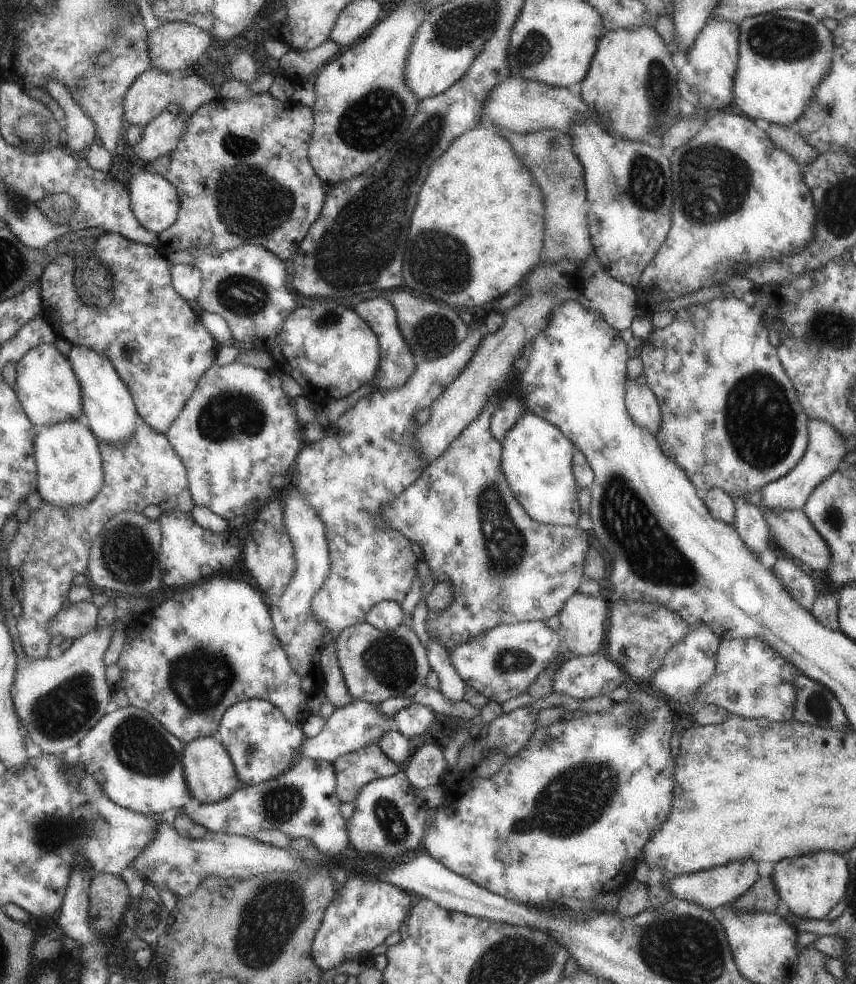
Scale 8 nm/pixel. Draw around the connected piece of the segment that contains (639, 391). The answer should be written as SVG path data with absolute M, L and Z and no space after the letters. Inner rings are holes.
M626 378L625 404L632 420L656 435L662 414L654 392L646 384L640 385L636 380Z

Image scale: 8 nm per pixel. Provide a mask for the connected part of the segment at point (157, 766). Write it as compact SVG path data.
M133 705L128 708L118 707L111 714L106 714L87 733L79 746L81 757L78 762L98 780L98 784L102 784L102 790L106 792L106 796L119 806L148 814L148 816L156 816L173 808L184 808L192 798L182 765L185 745L146 710L135 708Z

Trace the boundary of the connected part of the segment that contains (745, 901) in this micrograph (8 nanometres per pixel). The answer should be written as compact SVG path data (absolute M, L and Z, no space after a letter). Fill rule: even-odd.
M771 875L759 876L753 887L732 903L732 906L738 912L775 913L779 900L778 890L774 887L774 878Z

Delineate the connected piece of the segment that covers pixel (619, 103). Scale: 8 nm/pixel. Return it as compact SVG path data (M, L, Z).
M650 24L634 30L628 28L608 30L598 40L594 59L581 83L580 97L590 108L594 108L594 112L600 116L600 126L609 134L619 135L623 140L642 141L642 138L650 134L662 139L662 134L678 118L679 103L682 100L676 87L679 69L674 65L673 56L666 46Z

